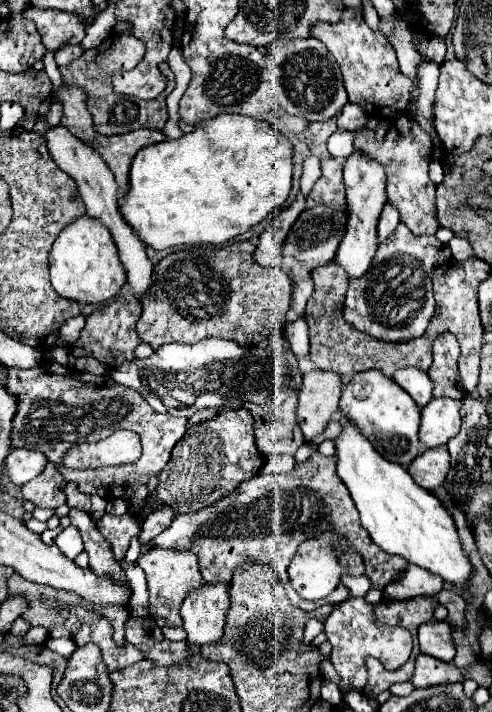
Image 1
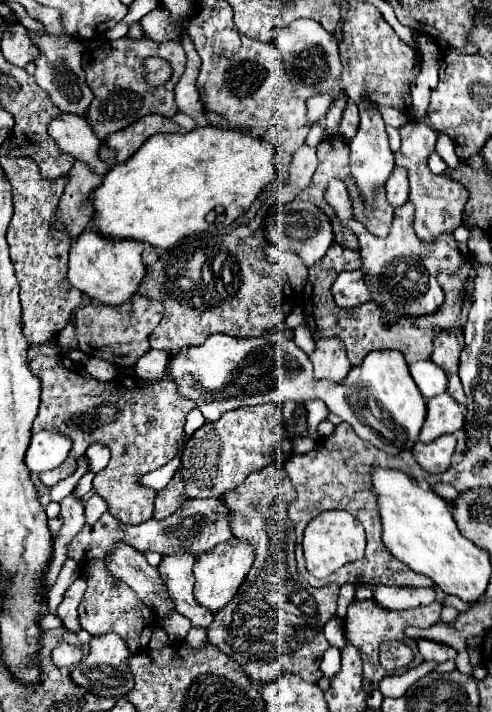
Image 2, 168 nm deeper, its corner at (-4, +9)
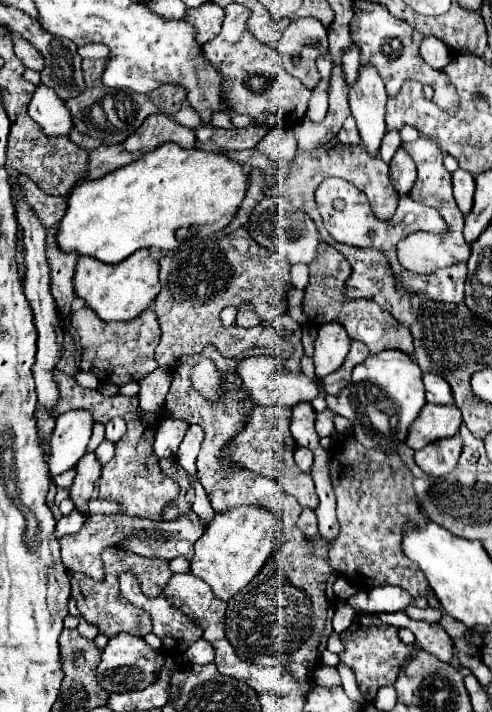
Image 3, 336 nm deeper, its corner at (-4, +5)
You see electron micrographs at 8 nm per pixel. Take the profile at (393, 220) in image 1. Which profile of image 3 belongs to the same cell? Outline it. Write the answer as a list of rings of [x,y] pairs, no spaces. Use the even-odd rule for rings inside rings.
[[[403,145],[393,155],[393,161],[389,163],[389,171],[391,171],[391,183],[397,189],[397,193],[407,195],[415,183],[415,163]]]

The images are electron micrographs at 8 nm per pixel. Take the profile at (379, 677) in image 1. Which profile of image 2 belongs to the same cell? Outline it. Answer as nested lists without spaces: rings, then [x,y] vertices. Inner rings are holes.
[[[367,599],[367,601],[355,601],[349,605],[349,611],[347,611],[347,617],[345,617],[345,637],[361,651],[361,657],[363,657],[363,689],[367,693],[379,689],[379,681],[389,675],[381,663],[379,663],[379,643],[381,639],[401,639],[405,641],[413,653],[415,653],[415,659],[409,663],[406,667],[401,667],[394,670],[394,674],[401,675],[406,671],[409,671],[411,667],[419,667],[423,663],[419,651],[417,651],[417,641],[407,637],[405,635],[405,627],[431,627],[433,623],[439,621],[439,615],[441,615],[441,609],[443,605],[439,601],[433,601],[431,605],[427,607],[415,607],[415,609],[403,609],[403,611],[391,611],[391,609],[383,609],[381,605],[375,603],[375,599]]]

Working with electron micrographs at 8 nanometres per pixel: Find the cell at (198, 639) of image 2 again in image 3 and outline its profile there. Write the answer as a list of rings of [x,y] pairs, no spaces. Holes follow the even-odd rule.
[[[199,639],[197,643],[193,643],[187,651],[185,651],[185,661],[187,663],[197,663],[197,665],[207,665],[213,661],[215,657],[215,651],[213,647],[205,641],[205,639]]]

